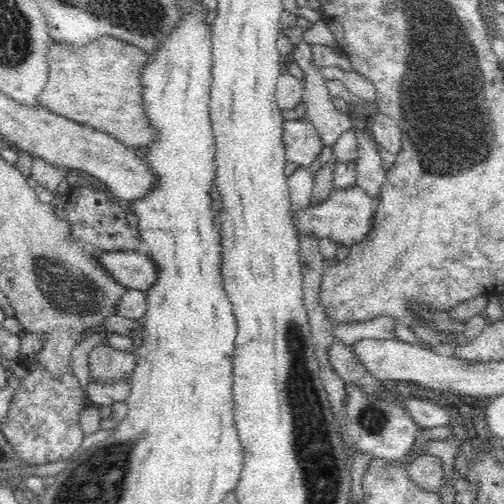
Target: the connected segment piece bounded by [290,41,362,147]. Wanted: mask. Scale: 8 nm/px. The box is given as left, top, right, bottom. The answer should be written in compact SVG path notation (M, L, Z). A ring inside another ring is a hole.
M300 41L293 49L290 55L296 64L302 71L304 71L303 78L303 95L301 96L301 102L306 107L306 116L309 122L316 128L320 139L322 139L323 146L333 146L337 142L337 139L348 130L354 129L360 131L362 126L358 122L354 122L346 113L342 113L340 110L334 107L332 96L328 93L328 80L324 78L324 75L319 72L319 68L313 64L313 55L311 52L312 46L307 42Z

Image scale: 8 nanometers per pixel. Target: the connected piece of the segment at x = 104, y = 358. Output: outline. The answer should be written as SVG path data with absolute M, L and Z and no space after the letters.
M107 345L94 347L86 356L91 378L97 382L114 384L118 378L132 374L137 354L126 353Z

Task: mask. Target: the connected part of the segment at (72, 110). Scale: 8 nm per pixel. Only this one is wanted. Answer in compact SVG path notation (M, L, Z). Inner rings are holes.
M102 36L94 42L94 46L90 44L86 48L76 48L72 44L52 44L48 54L50 80L40 96L40 104L54 114L110 134L122 144L138 149L152 146L159 134L151 126L144 109L140 84L140 74L145 70L143 65L149 62L151 56L124 42ZM112 62L116 64L116 72L112 70Z

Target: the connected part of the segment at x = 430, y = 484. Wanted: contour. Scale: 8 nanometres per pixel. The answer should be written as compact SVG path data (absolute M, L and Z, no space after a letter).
M432 454L415 455L407 467L411 482L427 492L440 489L444 483L444 471L442 460Z

